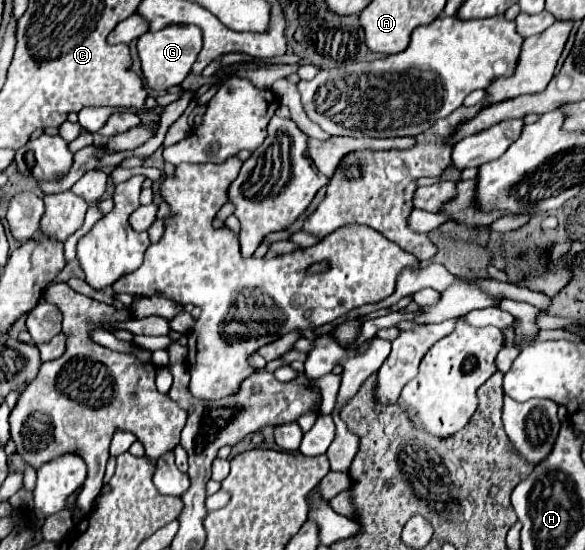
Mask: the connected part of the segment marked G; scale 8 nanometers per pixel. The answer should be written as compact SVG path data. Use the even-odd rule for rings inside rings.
M168 25L160 31L144 33L138 39L136 49L146 83L156 91L166 91L188 77L190 67L202 49L202 33L196 25Z

